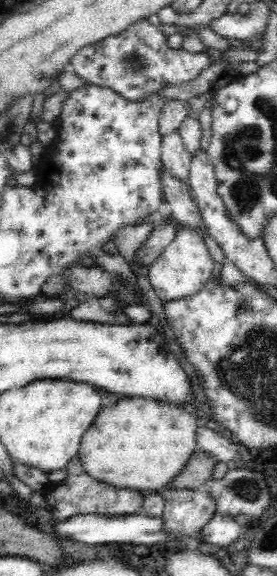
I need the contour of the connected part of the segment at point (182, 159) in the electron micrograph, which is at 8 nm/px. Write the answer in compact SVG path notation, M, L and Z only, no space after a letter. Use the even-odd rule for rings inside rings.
M177 132L162 137L161 162L165 170L188 184L191 154L185 149Z

